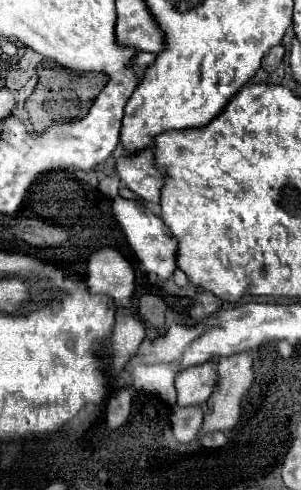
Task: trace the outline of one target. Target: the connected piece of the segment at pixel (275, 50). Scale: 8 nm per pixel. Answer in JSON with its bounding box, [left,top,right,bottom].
[262,45,284,71]

